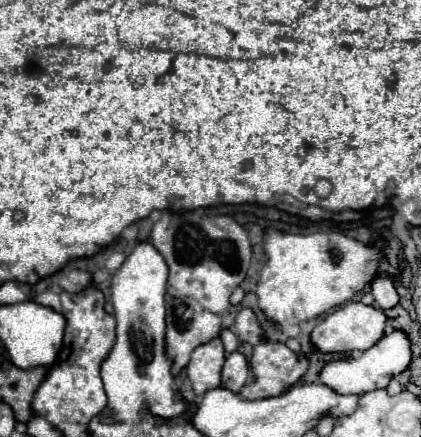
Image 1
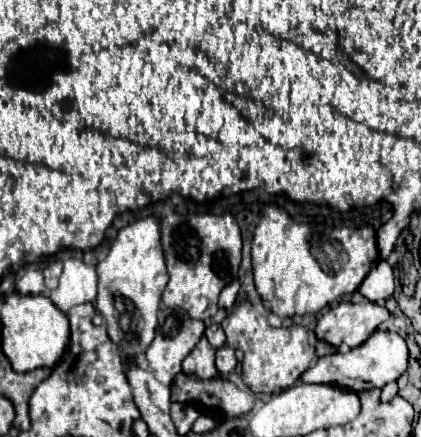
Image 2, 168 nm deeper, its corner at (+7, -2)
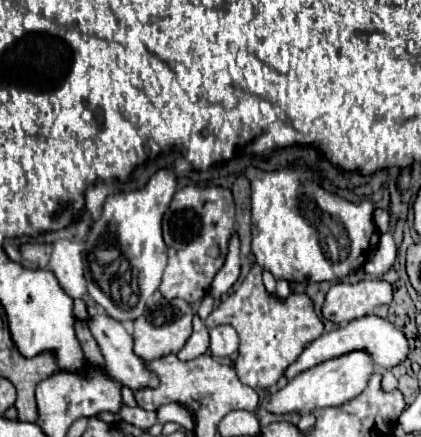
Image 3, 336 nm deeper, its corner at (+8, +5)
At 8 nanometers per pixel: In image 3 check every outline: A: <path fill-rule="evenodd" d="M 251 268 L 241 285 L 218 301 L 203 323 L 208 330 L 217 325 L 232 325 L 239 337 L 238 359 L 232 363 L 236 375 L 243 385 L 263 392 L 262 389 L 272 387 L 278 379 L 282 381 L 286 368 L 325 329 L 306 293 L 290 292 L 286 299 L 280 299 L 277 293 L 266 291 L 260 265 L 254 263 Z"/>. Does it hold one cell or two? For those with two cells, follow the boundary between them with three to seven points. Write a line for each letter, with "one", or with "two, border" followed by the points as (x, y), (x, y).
A: one

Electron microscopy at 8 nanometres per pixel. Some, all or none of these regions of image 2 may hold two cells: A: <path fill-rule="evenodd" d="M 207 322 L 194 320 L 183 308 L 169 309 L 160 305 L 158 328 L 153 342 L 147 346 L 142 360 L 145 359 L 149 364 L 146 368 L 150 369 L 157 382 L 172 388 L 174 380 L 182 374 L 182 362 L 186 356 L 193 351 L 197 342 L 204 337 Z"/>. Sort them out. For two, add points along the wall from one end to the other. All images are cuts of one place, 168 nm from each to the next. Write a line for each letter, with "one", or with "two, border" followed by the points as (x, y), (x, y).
A: one

